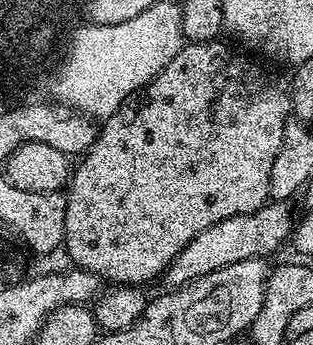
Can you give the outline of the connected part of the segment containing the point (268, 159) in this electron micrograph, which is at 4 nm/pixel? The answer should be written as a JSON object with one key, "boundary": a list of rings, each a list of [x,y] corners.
{"boundary":[[[211,41],[208,43],[191,43],[187,42],[184,46],[178,50],[176,57],[172,57],[172,61],[168,61],[168,65],[164,65],[164,69],[160,69],[160,73],[151,83],[146,84],[144,88],[144,94],[141,96],[142,104],[137,103],[137,98],[131,97],[126,102],[120,105],[120,109],[116,109],[116,113],[112,113],[107,117],[106,120],[101,124],[98,139],[90,147],[89,151],[85,155],[81,156],[77,160],[76,166],[73,168],[70,182],[68,184],[68,190],[65,192],[66,196],[66,216],[64,217],[64,233],[66,238],[64,240],[64,251],[70,254],[70,259],[75,268],[91,271],[93,275],[98,276],[99,280],[106,281],[111,279],[109,282],[114,285],[146,285],[149,279],[154,279],[165,272],[168,264],[174,260],[176,253],[180,253],[180,249],[184,249],[184,245],[188,245],[188,241],[192,241],[192,237],[196,237],[196,233],[204,233],[204,229],[208,229],[208,225],[216,225],[216,221],[224,221],[228,217],[236,217],[237,215],[243,215],[244,213],[252,213],[256,209],[261,207],[268,202],[270,199],[270,182],[272,181],[272,164],[276,161],[276,153],[280,153],[280,141],[284,137],[284,125],[289,119],[292,118],[292,108],[290,106],[290,87],[282,79],[277,79],[272,72],[266,67],[261,67],[257,63],[257,58],[251,57],[249,54],[243,53],[241,50],[233,51],[228,44],[222,43],[223,41]]]}

